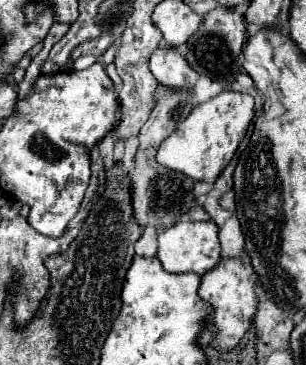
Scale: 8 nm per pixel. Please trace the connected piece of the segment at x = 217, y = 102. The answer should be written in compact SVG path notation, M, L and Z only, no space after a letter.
M224 91L204 103L198 103L196 109L176 127L176 131L162 141L158 149L158 163L180 171L194 181L210 181L214 183L218 175L232 161L240 141L244 139L248 125L254 117L254 99L246 93Z

